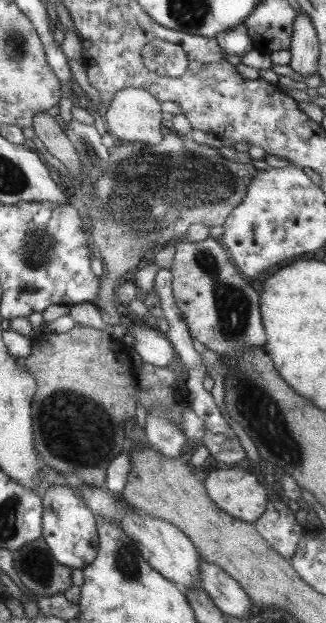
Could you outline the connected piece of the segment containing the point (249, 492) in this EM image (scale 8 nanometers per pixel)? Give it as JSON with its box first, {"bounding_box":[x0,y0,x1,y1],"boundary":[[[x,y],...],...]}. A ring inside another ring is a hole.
{"bounding_box":[205,469,270,523],"boundary":[[[219,469],[209,473],[205,479],[205,485],[209,487],[205,489],[225,512],[242,522],[255,523],[270,501],[269,494],[257,476],[241,469]]]}

